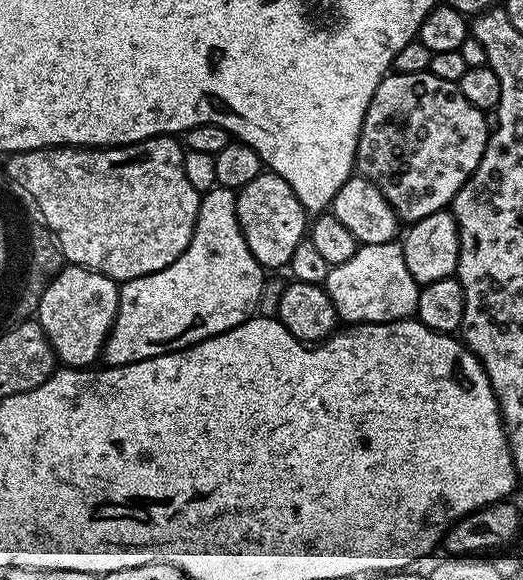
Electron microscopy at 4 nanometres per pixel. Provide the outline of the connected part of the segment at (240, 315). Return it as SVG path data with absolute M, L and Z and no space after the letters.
M219 185L211 187L201 194L198 221L194 225L190 245L186 245L182 254L170 265L166 265L166 269L158 269L158 273L125 279L119 284L118 313L104 343L103 362L110 367L121 367L134 361L146 361L146 357L180 351L198 341L242 325L247 319L253 318L257 310L266 282L264 275L265 268L260 266L254 253L250 253L246 237L242 237L236 212L236 191Z

